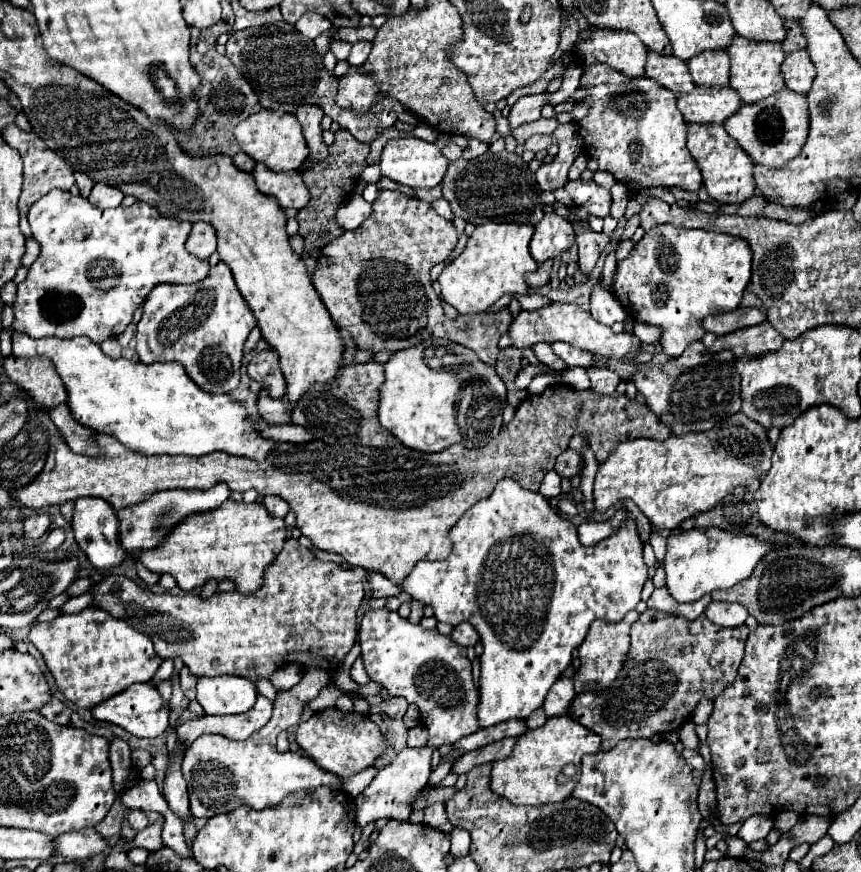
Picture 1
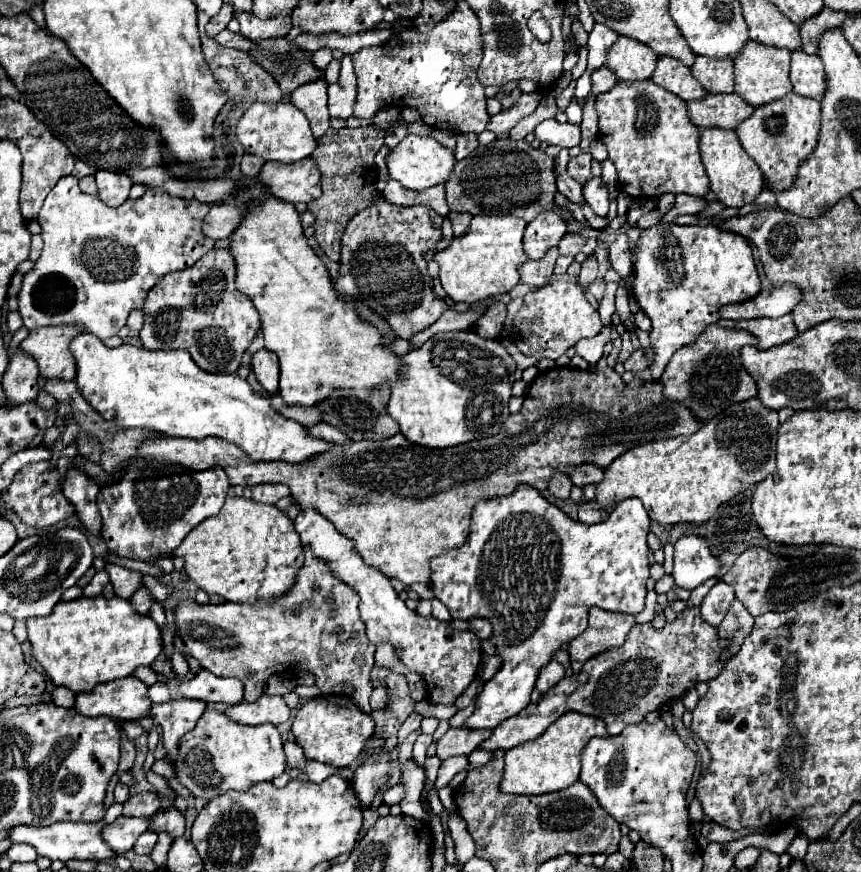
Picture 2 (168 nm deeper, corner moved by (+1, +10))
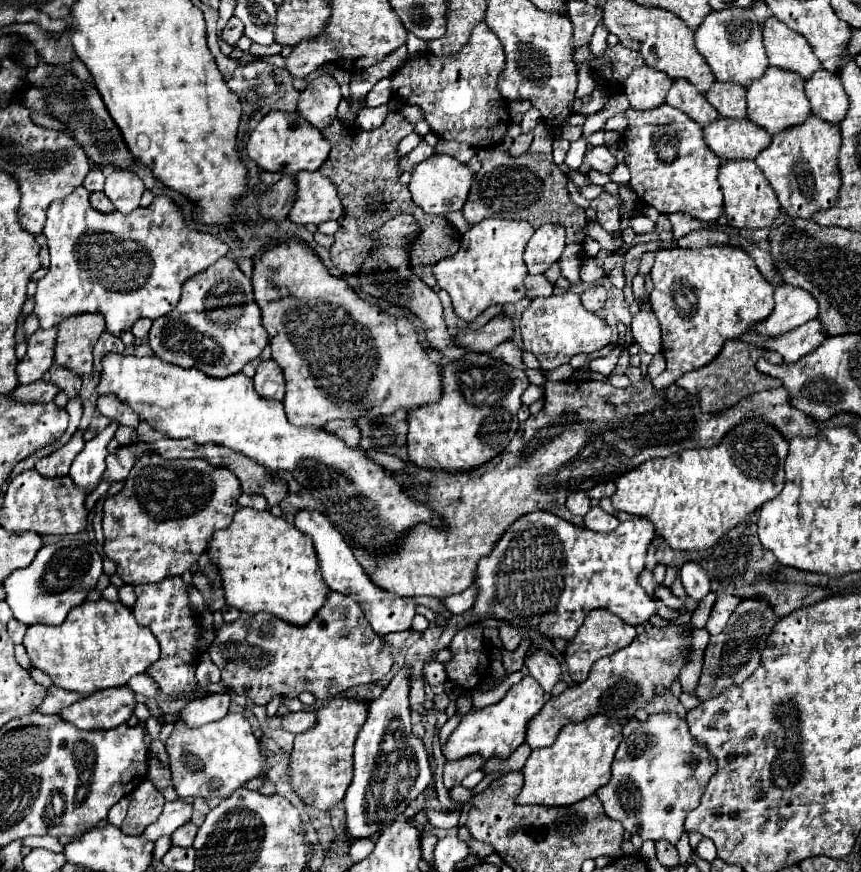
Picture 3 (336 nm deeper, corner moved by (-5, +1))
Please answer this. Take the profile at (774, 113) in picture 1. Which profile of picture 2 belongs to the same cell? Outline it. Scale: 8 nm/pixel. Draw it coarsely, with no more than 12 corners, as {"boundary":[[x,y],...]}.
{"boundary":[[796,93],[756,107],[740,143],[772,193],[816,149],[822,111]]}

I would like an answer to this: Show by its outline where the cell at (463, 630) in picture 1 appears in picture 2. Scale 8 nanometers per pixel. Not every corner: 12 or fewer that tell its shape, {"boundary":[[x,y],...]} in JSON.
{"boundary":[[470,619],[470,631],[480,639],[490,639],[488,619]]}

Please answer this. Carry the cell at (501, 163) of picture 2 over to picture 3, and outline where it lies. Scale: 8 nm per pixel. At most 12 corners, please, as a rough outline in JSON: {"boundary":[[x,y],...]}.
{"boundary":[[540,122],[522,156],[478,150],[462,206],[484,218],[586,226]]}

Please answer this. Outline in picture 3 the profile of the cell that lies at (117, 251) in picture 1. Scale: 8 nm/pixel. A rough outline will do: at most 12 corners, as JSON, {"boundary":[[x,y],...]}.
{"boundary":[[156,196],[102,214],[50,204],[40,328],[104,316],[120,336],[174,310],[228,254]]}

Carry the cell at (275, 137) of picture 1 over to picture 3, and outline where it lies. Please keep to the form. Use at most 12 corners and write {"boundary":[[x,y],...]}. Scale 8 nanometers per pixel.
{"boundary":[[272,110],[246,150],[262,170],[318,170],[330,144],[298,112]]}

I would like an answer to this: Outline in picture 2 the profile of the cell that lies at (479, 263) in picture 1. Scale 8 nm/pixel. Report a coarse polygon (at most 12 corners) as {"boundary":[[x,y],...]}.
{"boundary":[[476,215],[434,255],[454,303],[510,293],[526,223]]}

